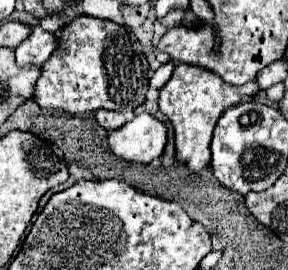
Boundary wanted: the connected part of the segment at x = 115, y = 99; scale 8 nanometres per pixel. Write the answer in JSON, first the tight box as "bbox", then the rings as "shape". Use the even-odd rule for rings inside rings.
{"bbox":[34,16,148,114],"shape":[[[80,16],[66,24],[60,32],[60,48],[44,62],[42,76],[36,82],[34,100],[42,108],[56,108],[70,114],[90,112],[90,110],[114,110],[114,112],[134,112],[146,100],[148,90],[148,62],[142,54],[142,46],[138,38],[126,30],[124,26],[102,20],[94,16]]]}

